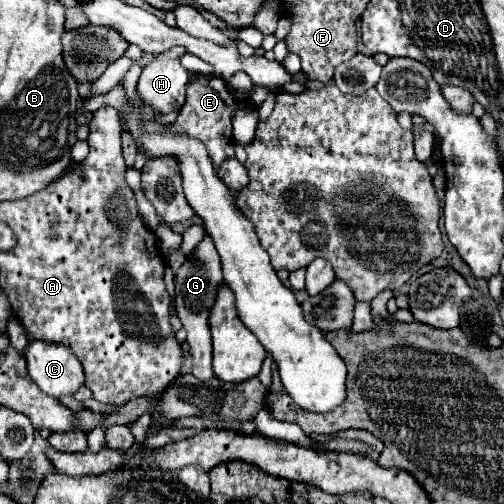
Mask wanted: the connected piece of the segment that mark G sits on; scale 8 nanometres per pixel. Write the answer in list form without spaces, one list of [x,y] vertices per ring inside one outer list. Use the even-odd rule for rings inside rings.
[[[205,234],[201,244],[187,256],[183,266],[175,272],[175,310],[183,328],[187,330],[187,344],[193,358],[193,376],[199,380],[209,380],[213,376],[211,368],[211,332],[209,332],[209,312],[215,304],[219,286],[223,284],[221,264],[213,240]]]

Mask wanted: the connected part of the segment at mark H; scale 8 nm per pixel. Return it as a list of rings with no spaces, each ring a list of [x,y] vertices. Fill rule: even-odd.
[[[181,46],[169,48],[167,52],[155,56],[141,72],[137,90],[139,96],[153,106],[155,112],[169,114],[185,104],[185,88],[189,82],[187,70],[181,66],[181,56],[185,50]]]

